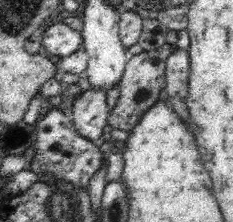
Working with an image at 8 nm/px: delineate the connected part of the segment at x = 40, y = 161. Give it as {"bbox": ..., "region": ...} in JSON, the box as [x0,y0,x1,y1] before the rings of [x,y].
{"bbox":[30,108,103,186],"region":[[[50,108],[42,120],[38,121],[36,129],[37,142],[32,149],[34,156],[32,156],[30,170],[40,175],[56,176],[58,179],[72,182],[75,186],[88,186],[90,178],[102,166],[103,155],[100,152],[99,143],[80,136],[70,116],[58,108],[52,108],[52,110]]]}

